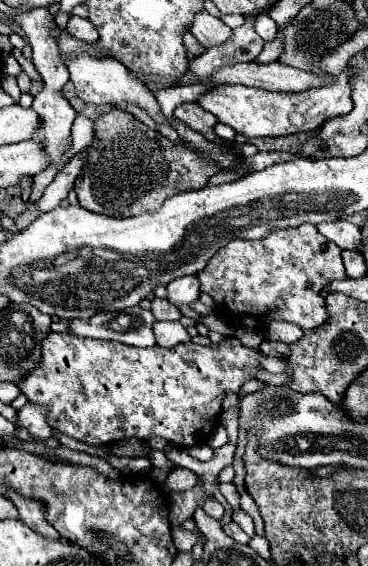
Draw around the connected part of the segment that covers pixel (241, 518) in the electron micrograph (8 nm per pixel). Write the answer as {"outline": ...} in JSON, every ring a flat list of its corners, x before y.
{"outline":[[237,509,237,511,233,511,233,521,237,523,237,525,241,525,251,538,255,535,255,525,253,525,253,517,249,515,249,513,245,513,243,509]]}

